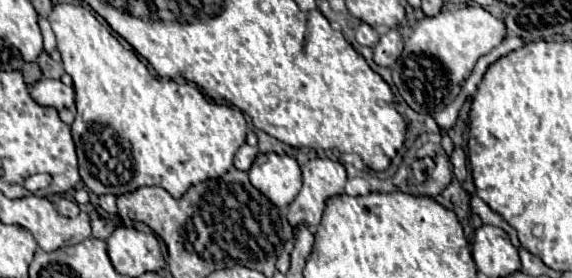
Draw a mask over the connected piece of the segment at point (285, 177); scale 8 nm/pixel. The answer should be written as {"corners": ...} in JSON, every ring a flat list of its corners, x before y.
{"corners":[[259,152,249,170,249,180,253,180,253,186,279,208,289,206,301,190,299,164,287,154,279,156,275,152]]}

